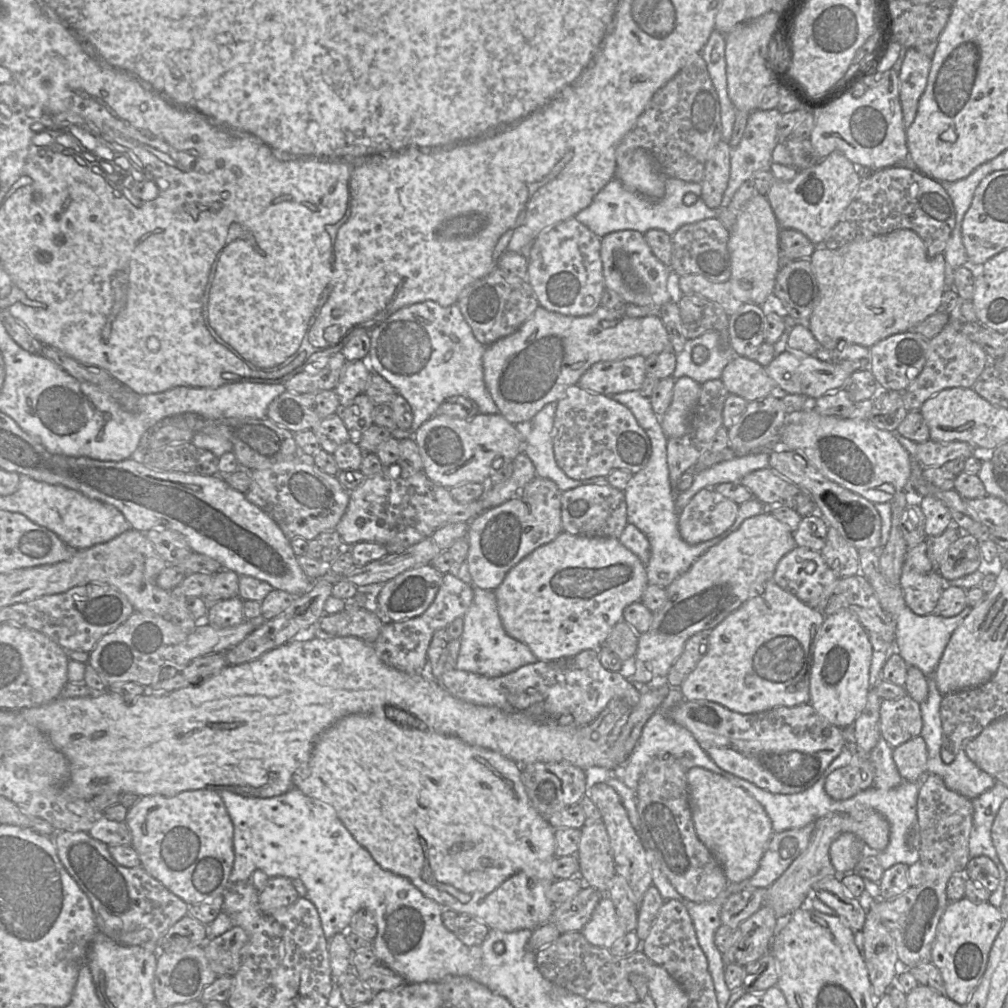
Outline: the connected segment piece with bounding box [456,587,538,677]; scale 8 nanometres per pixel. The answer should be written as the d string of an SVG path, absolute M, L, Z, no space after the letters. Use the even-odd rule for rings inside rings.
M474 589L474 598L463 619L456 668L487 677L499 677L537 662L528 646L508 636L502 626L494 591Z

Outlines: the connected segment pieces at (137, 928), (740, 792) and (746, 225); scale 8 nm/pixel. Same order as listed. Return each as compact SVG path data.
M57 831L53 840L61 863L91 902L98 932L115 942L159 952L162 936L189 913L190 905L141 865L122 866L111 856L109 845L88 833Z
M701 767L686 772L692 819L700 841L715 856L729 883L741 883L757 871L773 835L769 816L750 794L725 777Z
M753 196L739 211L730 230L728 250L731 258L732 280L751 283L751 303L761 306L773 294L780 270L780 226L767 197Z

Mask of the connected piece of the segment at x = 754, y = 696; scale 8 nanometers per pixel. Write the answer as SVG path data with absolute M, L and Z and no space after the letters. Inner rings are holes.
M769 580L762 594L745 601L709 632L706 654L679 687L684 700L707 700L741 714L809 703L813 651L824 619L825 615Z

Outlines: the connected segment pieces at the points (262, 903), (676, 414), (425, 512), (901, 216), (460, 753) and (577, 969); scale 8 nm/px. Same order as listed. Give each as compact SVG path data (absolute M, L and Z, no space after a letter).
M271 877L259 893L259 907L265 914L292 905L299 898L292 881L285 877Z
M689 377L675 380L673 398L660 424L667 439L679 438L689 429L691 417L698 404L700 385Z
M394 463L383 465L379 473L366 477L361 485L350 491L347 509L335 531L346 547L373 542L403 544L408 548L445 525L469 522L486 510L486 503L481 499L459 503L452 498L449 489L434 483L423 472Z
M896 165L862 175L853 200L846 208L838 223L828 233L822 246L834 250L851 242L868 240L878 235L905 228L916 232L925 243L927 254L935 256L943 254L955 224L955 208L942 183L922 174L917 169Z
M355 713L341 718L320 735L309 760L294 772L292 782L293 787L304 794L331 805L354 839L371 854L382 869L405 877L443 909L472 915L490 929L512 932L520 929L534 930L549 922L555 908L547 898L547 890L555 881L552 872L552 864L556 857L555 829L532 806L521 773L521 766L513 760L492 750L469 745L455 736L407 728L384 716Z
M581 931L562 934L539 949L536 952L536 965L540 973L555 985L564 987L588 1001L598 1001L614 1007L639 1002L629 977L635 973L647 978L647 972L652 968L652 962L641 949L626 957L616 957L609 949L589 943Z

